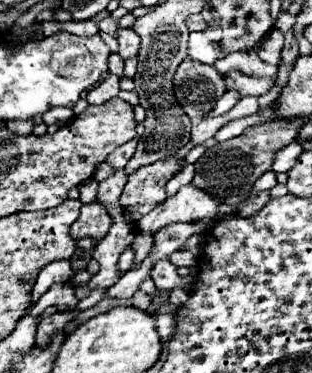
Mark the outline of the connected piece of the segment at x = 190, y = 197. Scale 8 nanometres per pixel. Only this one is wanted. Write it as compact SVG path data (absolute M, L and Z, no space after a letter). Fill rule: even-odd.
M195 185L181 187L173 197L163 201L163 205L157 205L143 221L139 221L139 233L141 235L153 235L161 227L175 223L175 221L199 221L205 217L213 217L217 213L221 199L209 195L203 189L197 189Z

